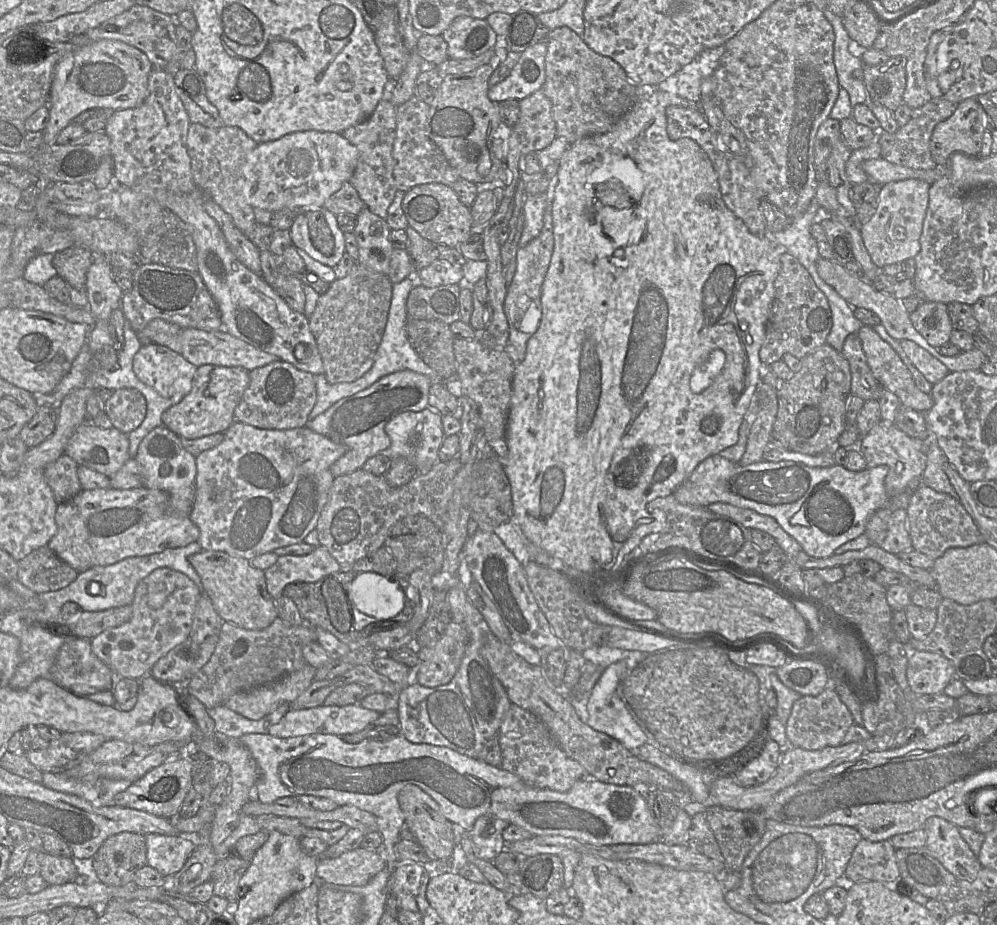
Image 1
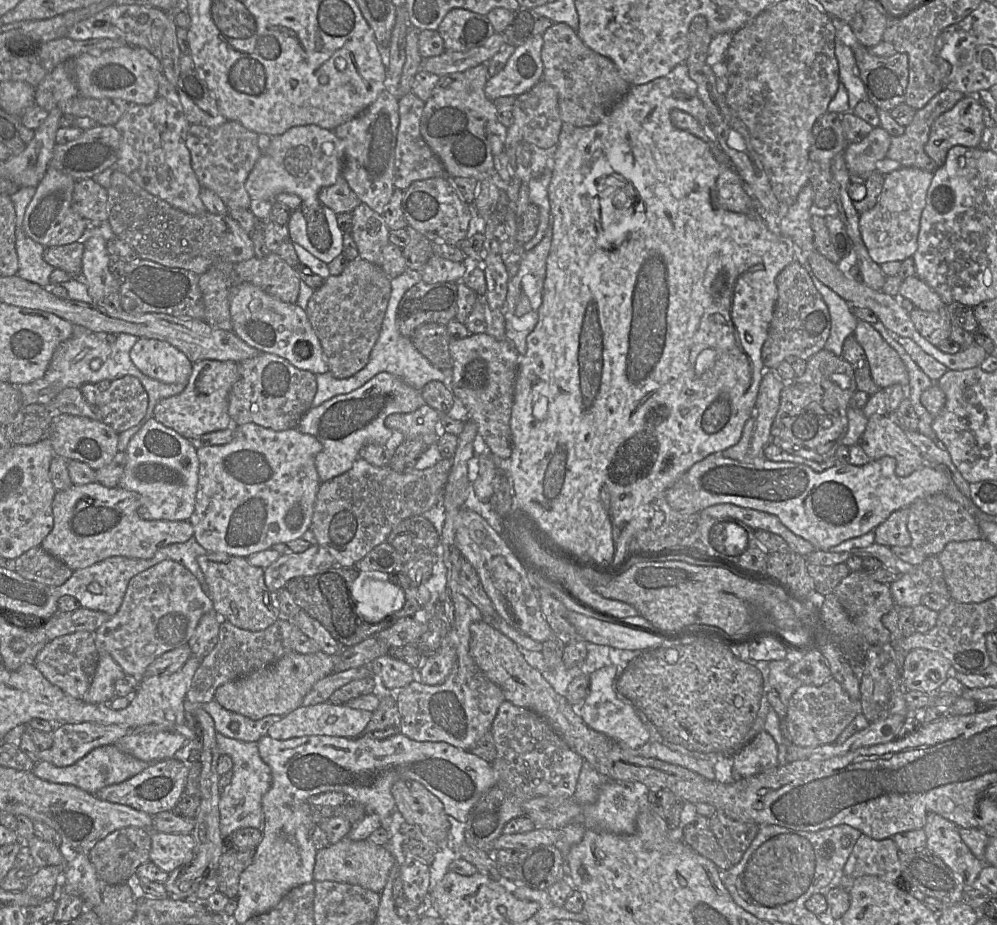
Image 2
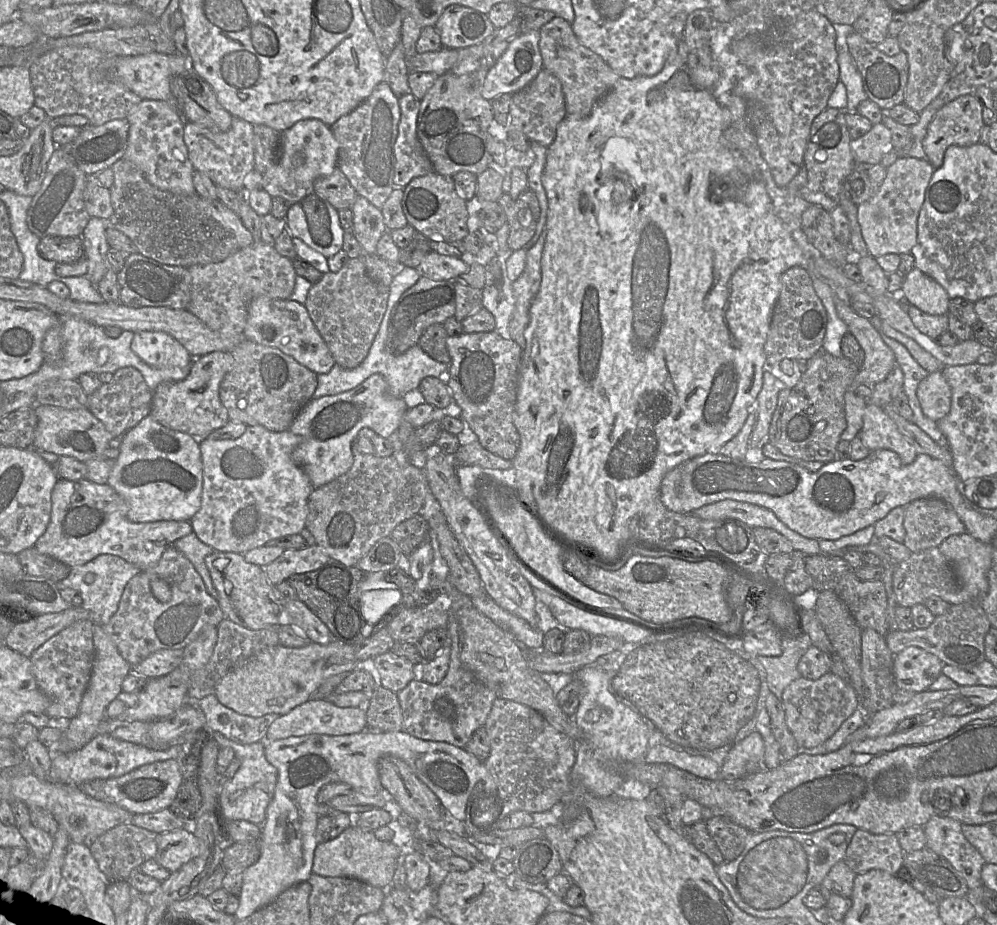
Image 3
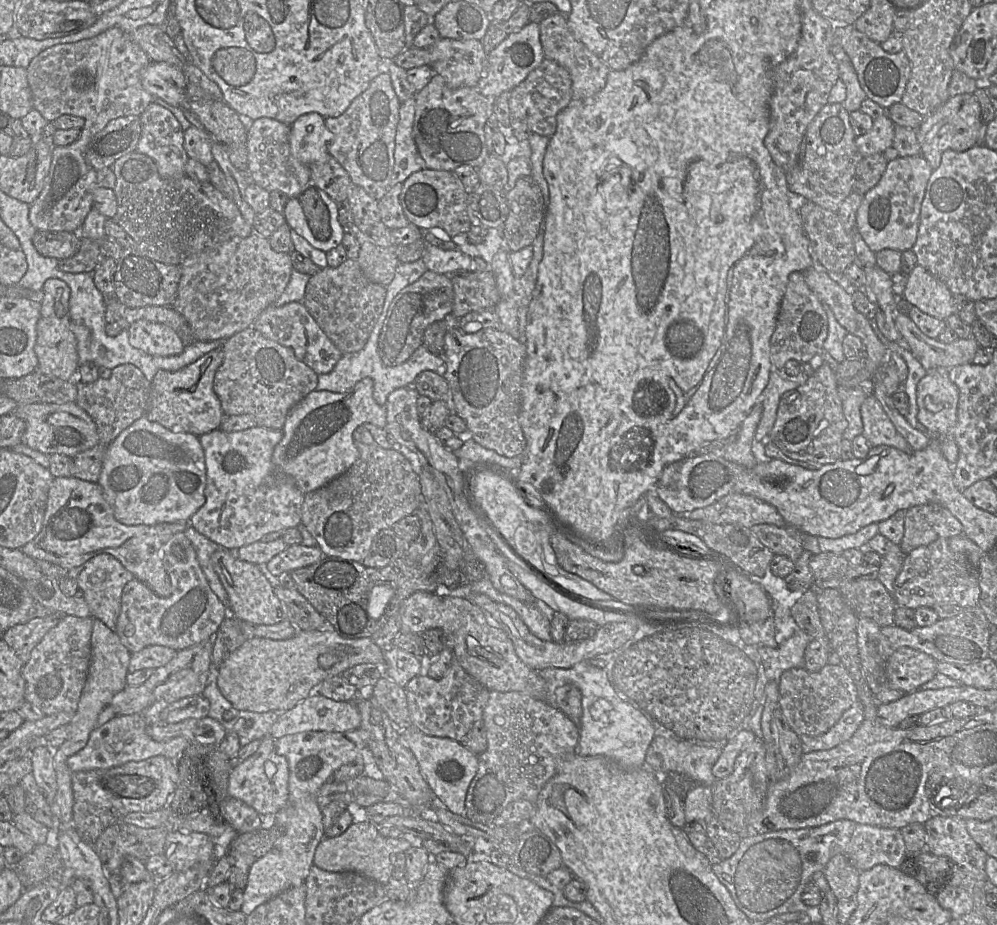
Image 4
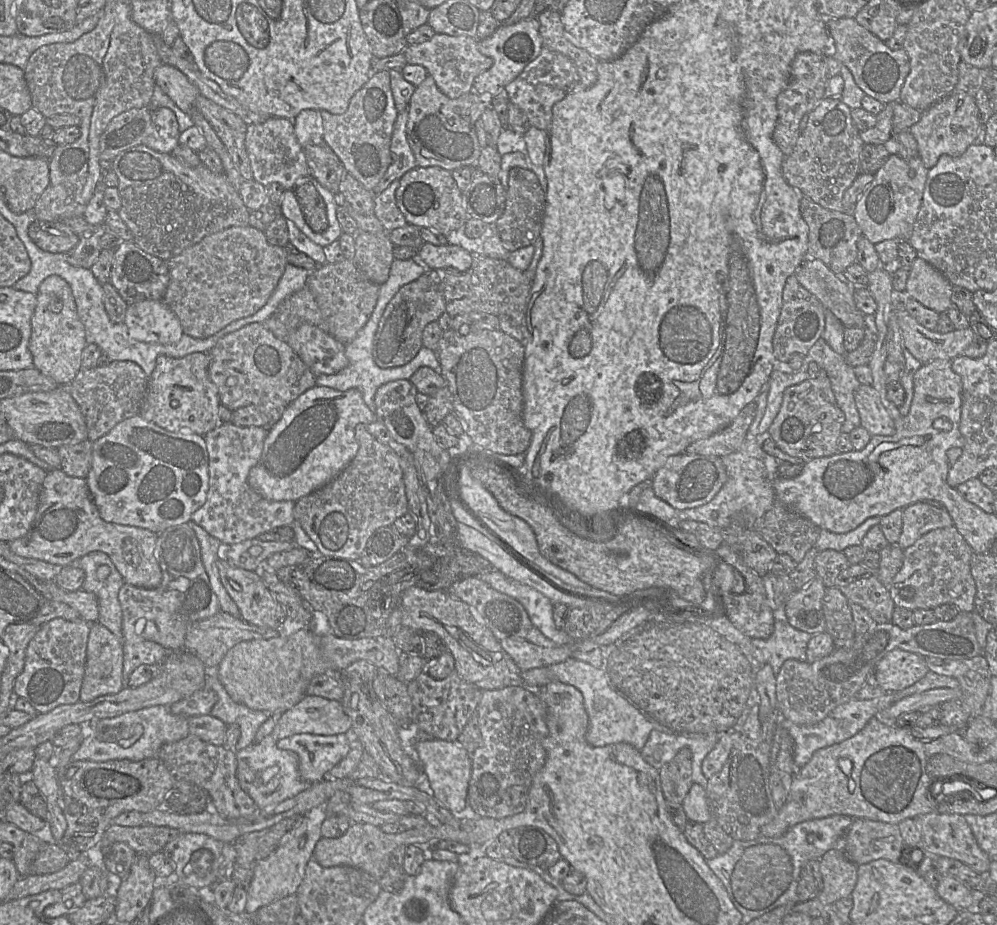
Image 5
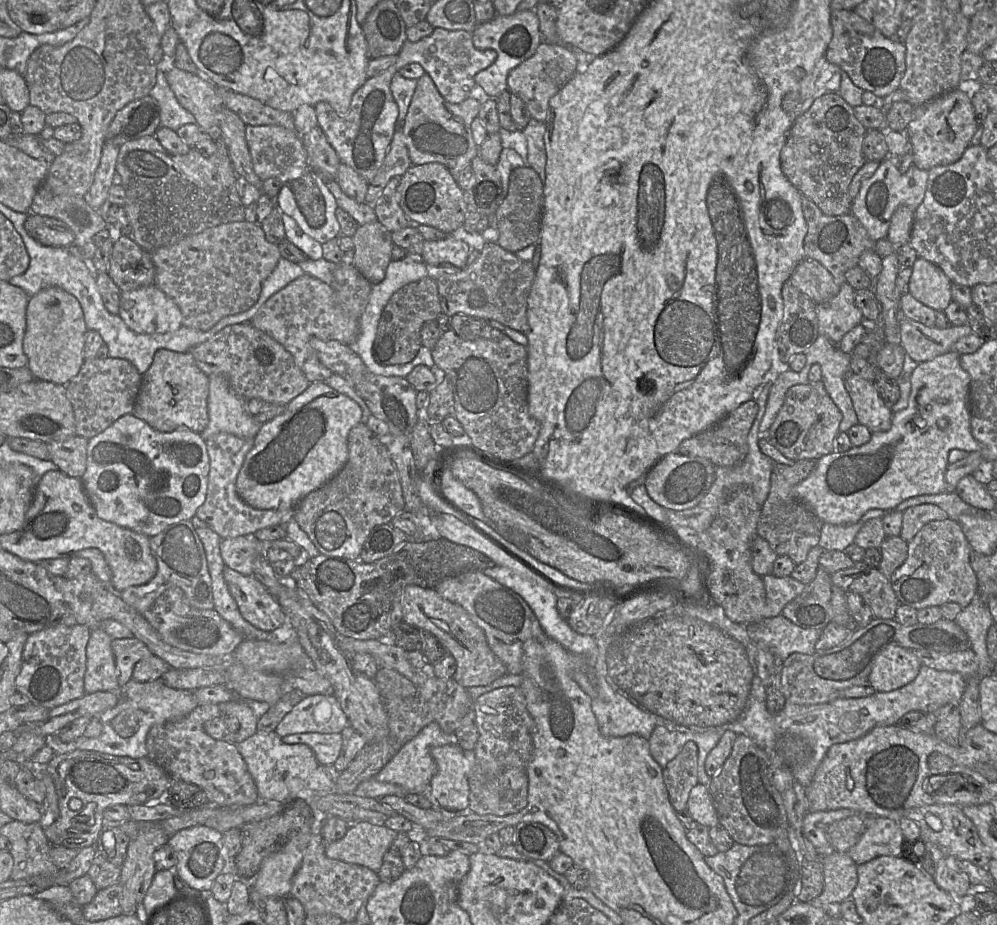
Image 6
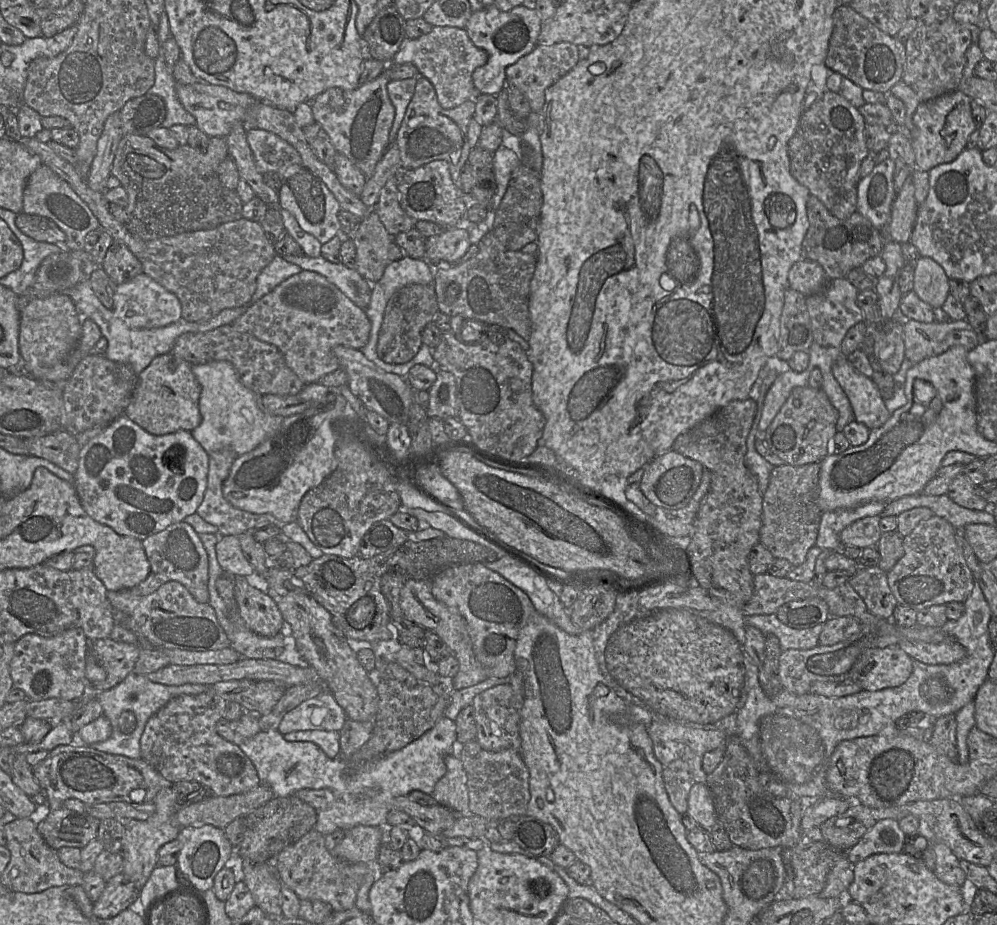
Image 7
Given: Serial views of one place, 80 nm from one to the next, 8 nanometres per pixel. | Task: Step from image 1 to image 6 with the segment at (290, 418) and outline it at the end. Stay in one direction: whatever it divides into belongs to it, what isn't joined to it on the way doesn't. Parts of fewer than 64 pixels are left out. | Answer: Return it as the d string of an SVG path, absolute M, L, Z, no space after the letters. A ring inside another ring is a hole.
M250 321L221 329L189 352L204 373L223 376L231 391L244 401L256 398L277 405L287 405L310 384L295 364L293 356L271 336L255 328Z

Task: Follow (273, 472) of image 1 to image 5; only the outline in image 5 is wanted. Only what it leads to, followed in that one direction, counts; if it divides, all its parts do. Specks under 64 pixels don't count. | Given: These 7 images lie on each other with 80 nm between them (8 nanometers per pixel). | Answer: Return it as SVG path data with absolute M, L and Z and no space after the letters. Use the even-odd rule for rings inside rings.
M222 423L204 435L209 457L209 486L206 502L192 514L191 520L204 528L223 546L258 538L260 534L294 521L293 501L269 501L248 484L248 475L262 454L268 428L239 427Z

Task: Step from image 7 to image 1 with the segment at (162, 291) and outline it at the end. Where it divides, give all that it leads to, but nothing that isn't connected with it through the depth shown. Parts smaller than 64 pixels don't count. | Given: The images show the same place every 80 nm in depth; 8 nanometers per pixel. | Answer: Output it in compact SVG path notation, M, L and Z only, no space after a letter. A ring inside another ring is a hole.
M152 342L142 344L133 357L133 371L162 397L187 395L197 367L170 348Z

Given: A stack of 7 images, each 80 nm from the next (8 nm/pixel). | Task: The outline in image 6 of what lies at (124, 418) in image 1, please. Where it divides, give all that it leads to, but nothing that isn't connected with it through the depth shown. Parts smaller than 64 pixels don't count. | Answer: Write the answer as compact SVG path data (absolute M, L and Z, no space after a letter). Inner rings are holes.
M85 359L78 373L65 386L75 417L76 436L90 439L120 417L132 414L141 381L142 375L125 359Z

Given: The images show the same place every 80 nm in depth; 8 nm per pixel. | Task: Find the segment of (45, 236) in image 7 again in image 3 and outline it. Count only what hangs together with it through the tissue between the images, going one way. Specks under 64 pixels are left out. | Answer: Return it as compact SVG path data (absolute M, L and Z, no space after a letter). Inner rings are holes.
M46 236L38 244L40 255L57 263L74 263L84 257L81 237Z

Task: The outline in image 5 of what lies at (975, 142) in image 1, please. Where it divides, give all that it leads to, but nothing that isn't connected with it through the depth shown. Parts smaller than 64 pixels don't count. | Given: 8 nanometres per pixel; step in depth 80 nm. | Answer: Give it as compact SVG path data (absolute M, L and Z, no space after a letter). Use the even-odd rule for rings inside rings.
M954 90L922 112L920 120L909 131L917 142L919 157L930 169L942 155L960 157L974 143L979 126L979 111L973 93Z

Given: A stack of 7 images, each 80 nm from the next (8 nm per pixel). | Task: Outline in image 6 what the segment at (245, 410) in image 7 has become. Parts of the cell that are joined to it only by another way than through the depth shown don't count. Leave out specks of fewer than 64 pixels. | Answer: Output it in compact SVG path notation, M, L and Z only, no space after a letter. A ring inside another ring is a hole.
M217 374L209 376L208 416L206 428L199 433L206 440L225 432L240 438L254 438L262 425L245 411L245 401L230 389L227 380Z

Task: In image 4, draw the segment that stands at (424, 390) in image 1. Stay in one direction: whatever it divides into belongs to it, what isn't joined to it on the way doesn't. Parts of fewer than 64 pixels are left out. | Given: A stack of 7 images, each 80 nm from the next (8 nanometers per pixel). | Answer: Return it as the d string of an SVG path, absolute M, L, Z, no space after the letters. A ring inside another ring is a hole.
M364 378L345 393L330 391L310 392L289 412L282 428L283 437L272 454L275 467L291 477L305 495L315 491L345 473L358 459L359 451L354 441L354 431L363 424L373 424L385 428L387 424L385 406L380 406L373 398L373 380Z

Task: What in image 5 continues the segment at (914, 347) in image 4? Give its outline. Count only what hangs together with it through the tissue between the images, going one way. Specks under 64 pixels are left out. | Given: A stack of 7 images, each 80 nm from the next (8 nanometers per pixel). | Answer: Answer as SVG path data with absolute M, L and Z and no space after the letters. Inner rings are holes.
M894 306L894 312L901 329L904 347L922 364L936 359L953 360L963 355L965 349L977 338L970 327L939 333L922 326L906 309L897 309Z

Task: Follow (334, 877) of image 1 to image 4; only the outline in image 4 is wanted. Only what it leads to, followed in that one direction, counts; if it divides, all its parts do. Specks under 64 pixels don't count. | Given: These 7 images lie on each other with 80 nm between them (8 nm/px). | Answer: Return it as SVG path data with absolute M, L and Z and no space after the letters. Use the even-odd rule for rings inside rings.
M355 813L355 823L340 836L335 838L325 837L316 847L314 864L318 868L328 872L355 872L385 885L393 875L394 858L398 853L405 853L412 844L404 838L387 838L382 836L377 826L367 821L360 813Z

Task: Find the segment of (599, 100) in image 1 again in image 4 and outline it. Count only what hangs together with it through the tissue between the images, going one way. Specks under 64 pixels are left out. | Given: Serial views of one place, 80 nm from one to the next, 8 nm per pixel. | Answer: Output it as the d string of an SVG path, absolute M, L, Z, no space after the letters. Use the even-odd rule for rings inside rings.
M561 13L545 18L540 24L540 41L544 56L557 62L570 74L572 80L572 99L583 100L601 91L607 81L610 68L583 43L578 41L567 24L567 17Z

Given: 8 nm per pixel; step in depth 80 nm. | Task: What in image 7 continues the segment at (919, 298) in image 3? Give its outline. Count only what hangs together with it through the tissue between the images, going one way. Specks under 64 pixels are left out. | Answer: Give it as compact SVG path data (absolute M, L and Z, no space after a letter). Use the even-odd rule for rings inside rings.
M920 256L914 272L913 291L933 308L942 307L949 291L949 278L935 260Z

